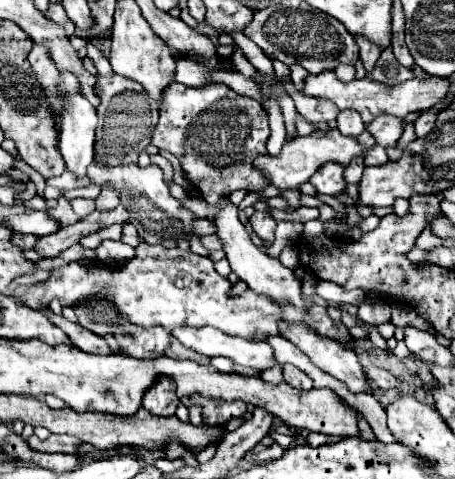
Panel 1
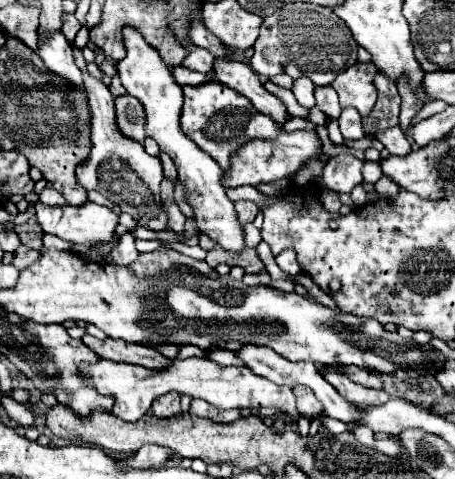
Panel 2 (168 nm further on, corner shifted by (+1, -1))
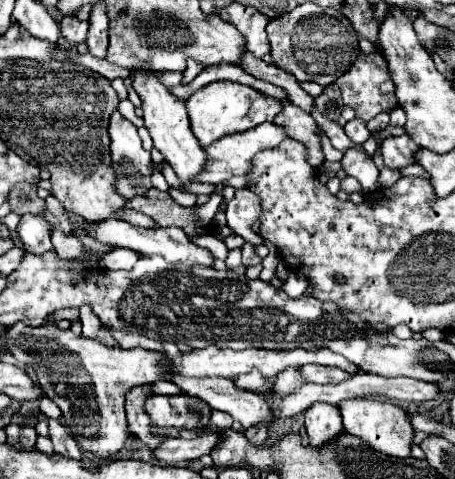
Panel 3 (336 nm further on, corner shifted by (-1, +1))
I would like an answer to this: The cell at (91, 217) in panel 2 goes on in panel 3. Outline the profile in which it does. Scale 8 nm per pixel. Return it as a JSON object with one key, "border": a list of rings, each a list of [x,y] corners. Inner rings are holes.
{"border":[[[107,219],[99,225],[83,225],[85,233],[95,237],[97,241],[101,243],[111,243],[115,247],[123,247],[123,249],[133,249],[137,251],[139,255],[161,255],[165,261],[169,263],[175,263],[175,265],[205,265],[205,267],[213,267],[213,255],[203,249],[203,247],[197,247],[195,243],[189,241],[189,237],[185,235],[183,229],[179,227],[167,227],[167,229],[143,229],[143,227],[137,227],[137,225],[131,225],[127,221],[113,221],[113,219]]]}

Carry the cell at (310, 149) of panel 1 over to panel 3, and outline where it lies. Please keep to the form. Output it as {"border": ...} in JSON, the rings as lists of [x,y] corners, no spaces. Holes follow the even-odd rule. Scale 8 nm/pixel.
{"border":[[[263,123],[255,129],[243,131],[243,133],[233,133],[233,135],[225,135],[223,139],[215,141],[211,147],[203,147],[203,151],[207,153],[207,165],[203,167],[203,173],[195,175],[195,181],[199,183],[221,183],[231,179],[233,175],[247,175],[251,169],[251,159],[255,153],[265,151],[265,149],[273,149],[279,145],[279,141],[283,141],[287,135],[281,127],[277,127],[275,123]]]}

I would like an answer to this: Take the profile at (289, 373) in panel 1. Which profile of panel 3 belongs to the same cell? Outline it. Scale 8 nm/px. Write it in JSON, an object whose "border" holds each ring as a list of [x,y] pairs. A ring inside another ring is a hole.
{"border":[[[315,403],[305,411],[305,429],[311,447],[323,447],[327,441],[335,441],[343,433],[341,413],[335,405]]]}

